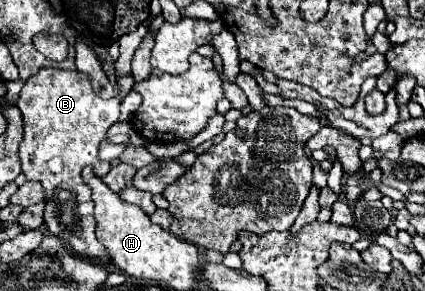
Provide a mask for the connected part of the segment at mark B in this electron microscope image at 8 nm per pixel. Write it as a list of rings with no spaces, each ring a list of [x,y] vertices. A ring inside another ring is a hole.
[[[40,69],[32,75],[16,101],[16,107],[22,111],[24,121],[24,139],[20,143],[22,173],[26,179],[38,179],[46,193],[46,213],[44,221],[52,235],[60,237],[70,249],[96,259],[110,261],[108,251],[96,239],[96,221],[90,199],[90,189],[82,181],[82,169],[90,165],[96,175],[106,175],[110,163],[98,159],[100,141],[106,137],[106,131],[120,117],[120,103],[126,95],[118,91],[110,101],[100,99],[88,81],[88,75],[80,71],[62,71],[62,69]]]

